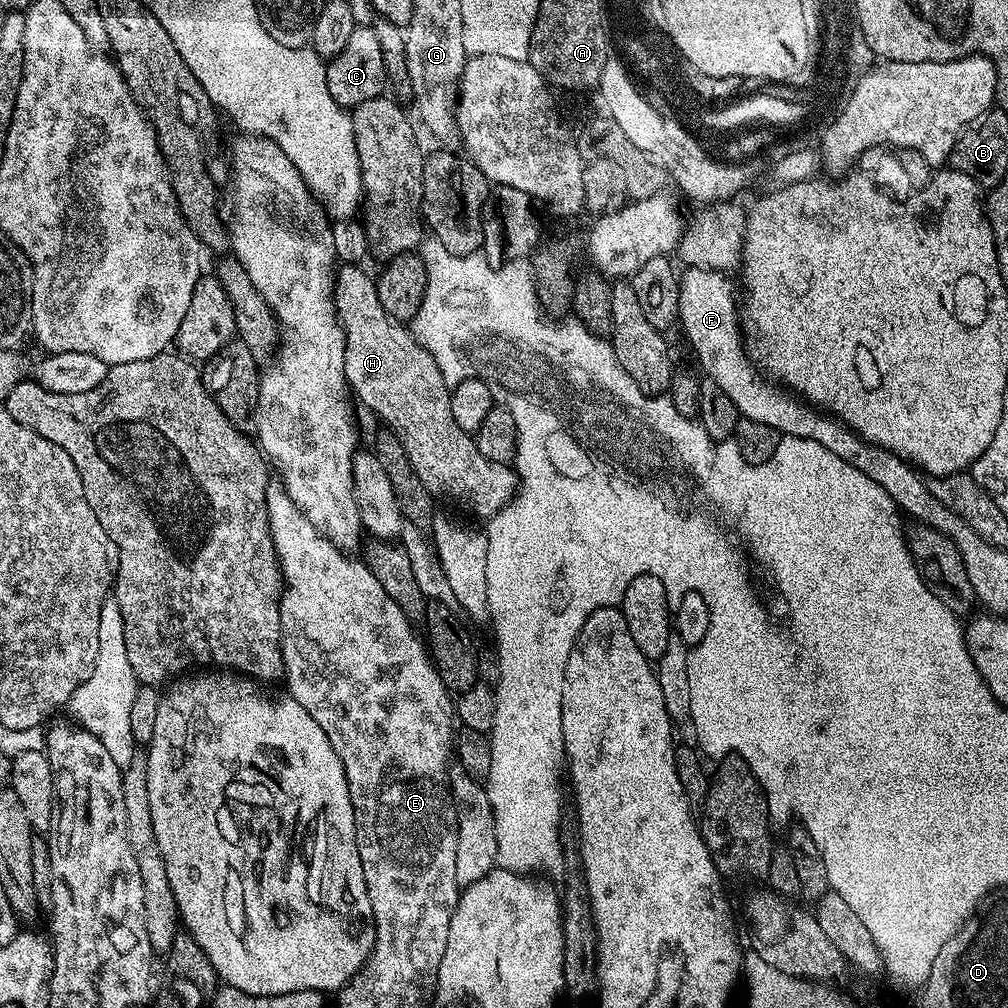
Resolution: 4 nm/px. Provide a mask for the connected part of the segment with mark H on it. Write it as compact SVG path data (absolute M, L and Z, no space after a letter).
M344 264L336 272L336 314L344 328L344 372L351 391L370 411L380 415L385 429L399 438L410 458L410 466L414 466L416 476L422 478L431 492L439 495L441 492L446 499L453 500L460 508L469 508L476 516L491 518L494 513L501 512L518 491L515 467L490 462L490 458L478 450L473 433L462 430L462 426L454 422L454 413L450 410L450 385L442 378L438 362L434 362L432 355L417 342L407 323L386 314L382 302L378 302L375 279L362 269Z

